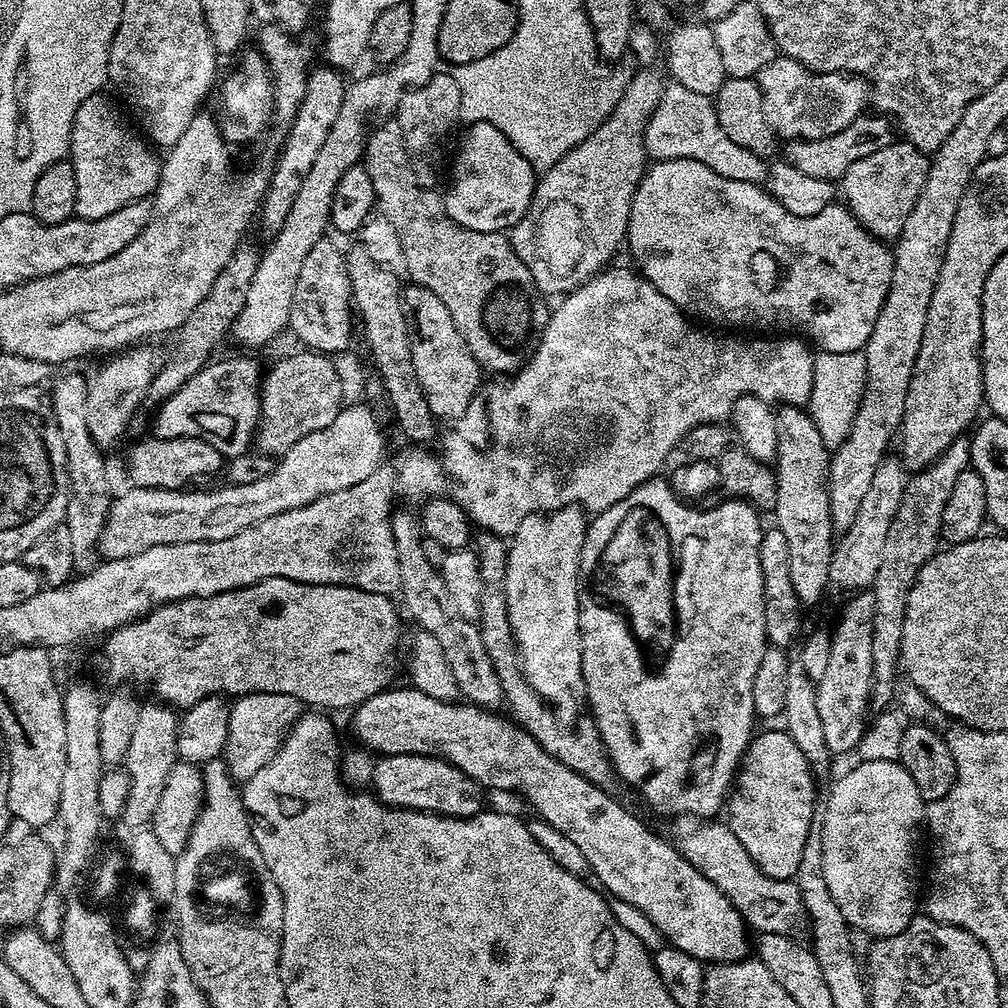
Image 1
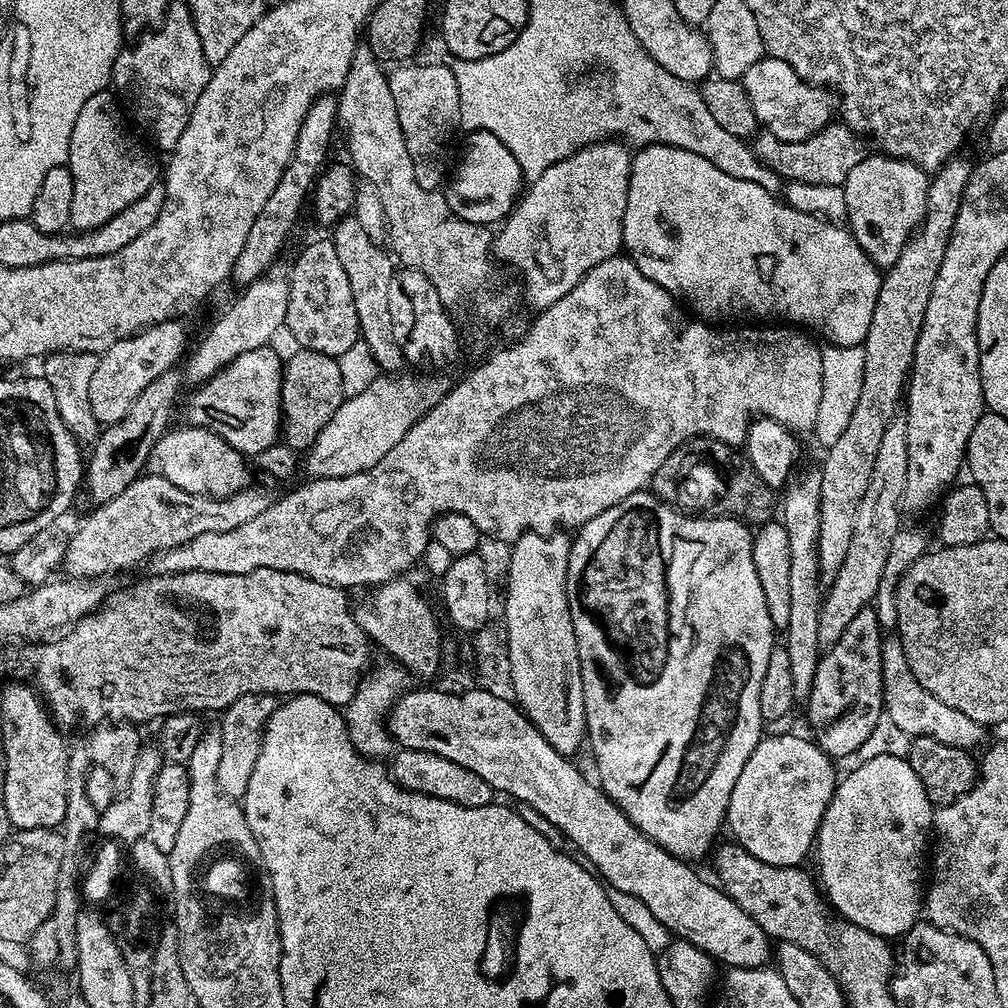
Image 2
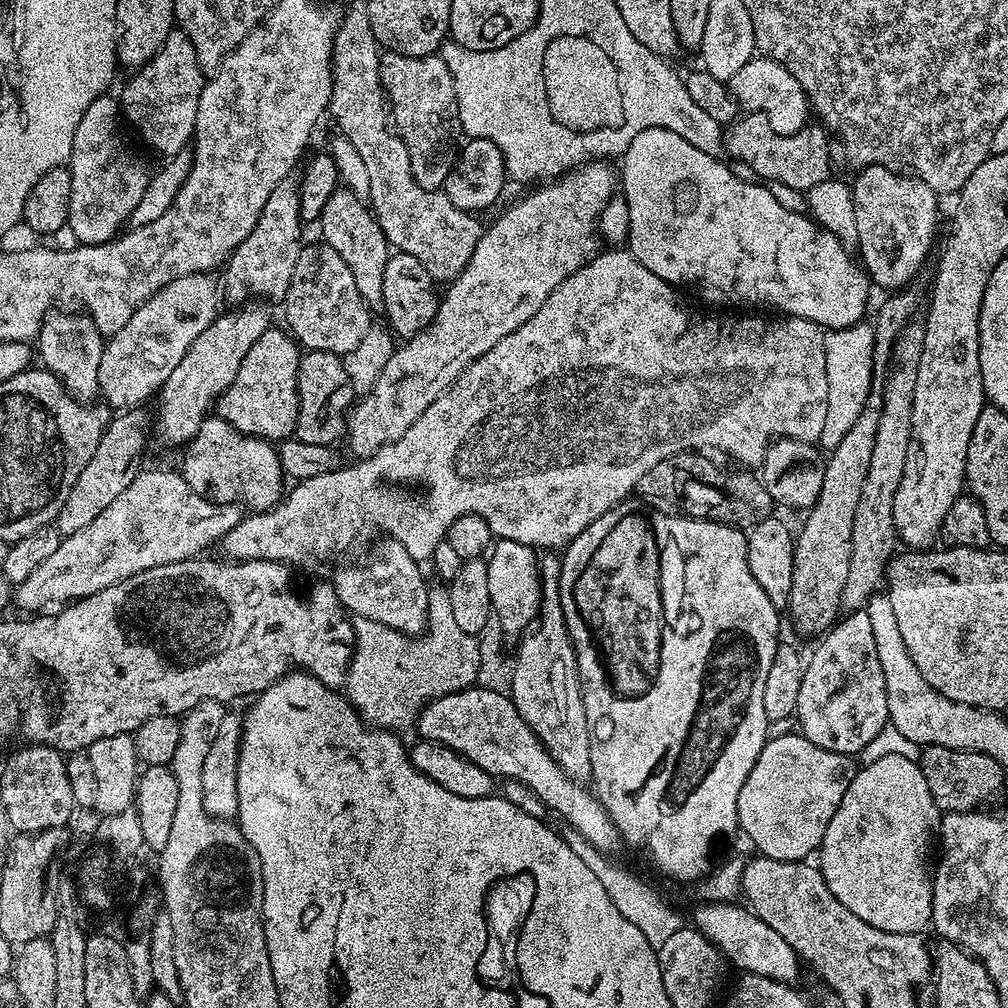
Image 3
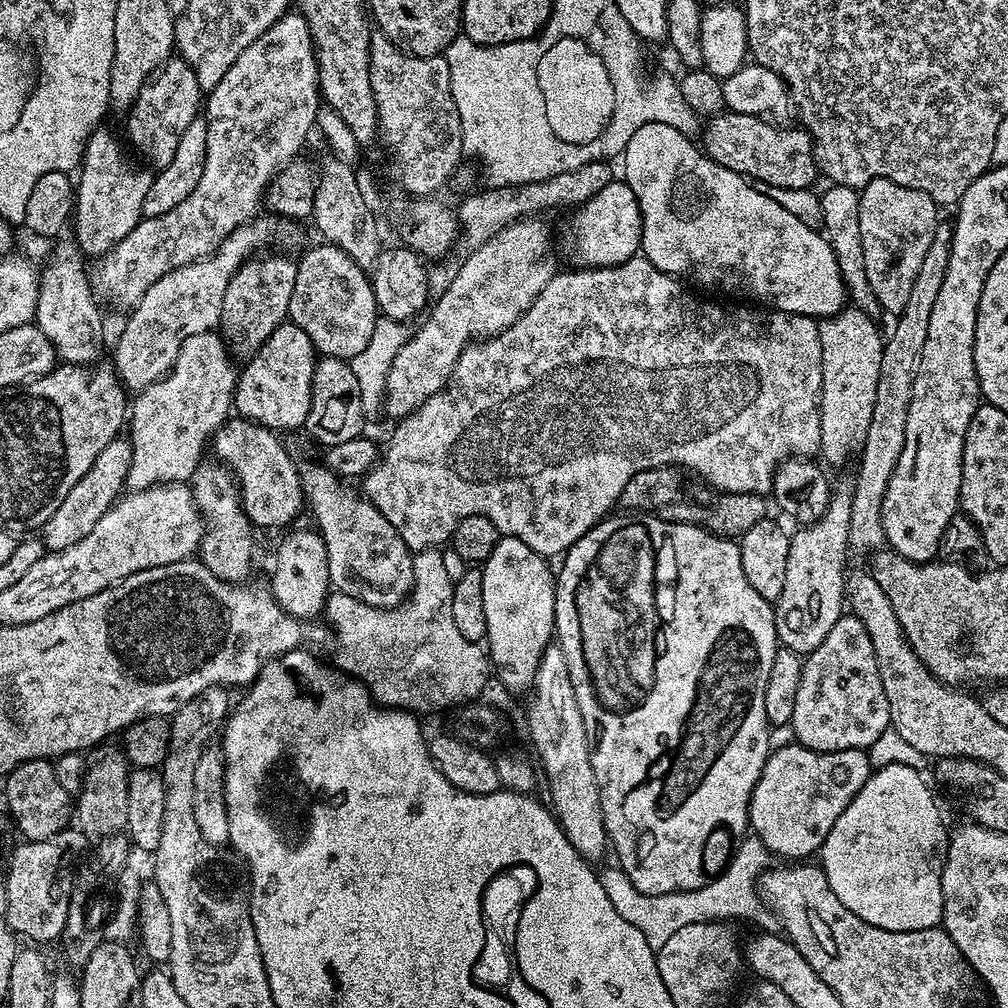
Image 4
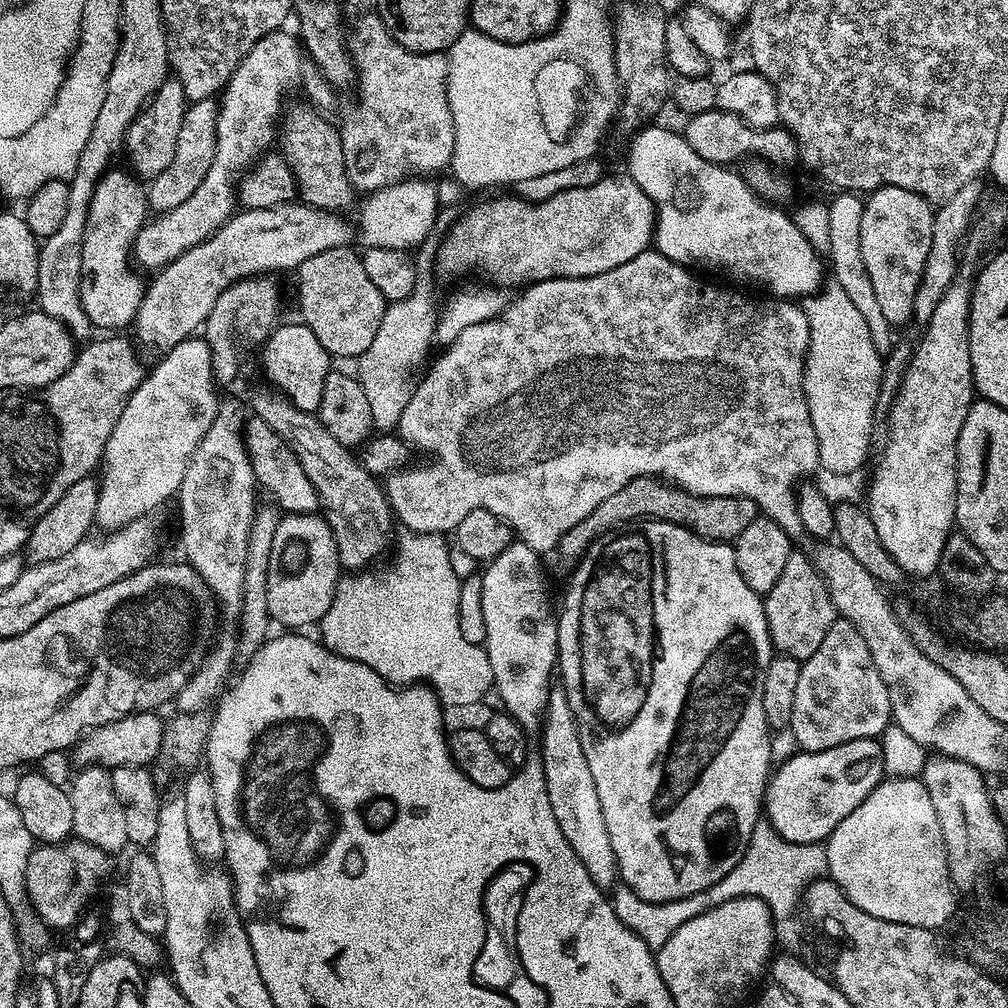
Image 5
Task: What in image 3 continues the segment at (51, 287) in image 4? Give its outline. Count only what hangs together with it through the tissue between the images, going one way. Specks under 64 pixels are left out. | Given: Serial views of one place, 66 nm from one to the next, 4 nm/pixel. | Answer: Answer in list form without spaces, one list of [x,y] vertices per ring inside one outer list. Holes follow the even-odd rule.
[[[56,310],[44,317],[44,324],[40,327],[38,360],[64,383],[64,388],[75,400],[92,402],[97,399],[100,390],[98,366],[102,366],[105,343],[105,337],[101,336],[91,316],[63,316]]]

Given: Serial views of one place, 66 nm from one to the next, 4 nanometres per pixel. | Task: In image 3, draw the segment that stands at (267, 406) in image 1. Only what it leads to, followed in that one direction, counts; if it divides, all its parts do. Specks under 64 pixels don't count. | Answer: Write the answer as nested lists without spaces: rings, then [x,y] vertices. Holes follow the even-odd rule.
[[[305,351],[300,358],[298,366],[298,422],[296,423],[295,439],[311,444],[335,445],[336,439],[343,437],[346,432],[346,421],[350,415],[350,409],[354,404],[354,393],[350,378],[346,374],[346,366],[343,359],[335,356],[333,352],[309,352]]]

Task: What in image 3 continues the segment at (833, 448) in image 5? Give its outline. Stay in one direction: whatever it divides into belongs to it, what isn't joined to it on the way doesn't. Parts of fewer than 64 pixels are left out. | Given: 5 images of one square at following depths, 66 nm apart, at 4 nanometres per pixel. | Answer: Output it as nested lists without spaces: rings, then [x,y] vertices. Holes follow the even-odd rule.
[[[861,322],[849,328],[829,331],[824,338],[826,350],[826,422],[822,426],[818,444],[821,449],[831,450],[842,442],[842,434],[854,426],[858,414],[862,414],[868,391],[872,388],[872,347],[876,339],[872,334],[873,325]]]

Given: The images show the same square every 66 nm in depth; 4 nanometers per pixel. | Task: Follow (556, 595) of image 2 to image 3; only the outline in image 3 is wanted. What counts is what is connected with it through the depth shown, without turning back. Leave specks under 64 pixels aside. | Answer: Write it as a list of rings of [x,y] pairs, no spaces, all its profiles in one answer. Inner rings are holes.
[[[556,554],[539,557],[540,613],[534,627],[520,640],[525,639],[516,652],[516,660],[514,656],[510,695],[518,714],[522,714],[526,726],[534,730],[554,762],[558,762],[558,766],[562,766],[572,780],[584,782],[592,775],[590,734],[586,726],[578,662],[560,601],[560,561],[561,557]]]

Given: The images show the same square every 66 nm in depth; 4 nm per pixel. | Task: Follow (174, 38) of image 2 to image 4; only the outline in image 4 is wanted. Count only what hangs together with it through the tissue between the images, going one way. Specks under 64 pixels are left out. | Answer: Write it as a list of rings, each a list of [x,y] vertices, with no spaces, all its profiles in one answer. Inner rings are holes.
[[[169,58],[158,71],[152,73],[148,83],[142,86],[138,98],[128,109],[127,143],[137,148],[153,169],[170,166],[174,153],[178,150],[178,141],[182,138],[186,126],[198,118],[202,108],[202,93],[198,80],[185,60]]]

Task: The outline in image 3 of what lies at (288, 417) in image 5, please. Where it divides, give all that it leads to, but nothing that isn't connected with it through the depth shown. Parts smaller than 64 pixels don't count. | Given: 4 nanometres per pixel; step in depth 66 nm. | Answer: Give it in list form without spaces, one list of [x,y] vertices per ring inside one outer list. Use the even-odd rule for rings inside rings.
[[[384,538],[384,541],[372,552],[372,557],[357,568],[340,568],[330,577],[332,589],[338,594],[340,606],[345,613],[362,620],[373,620],[396,632],[402,632],[409,638],[416,638],[428,627],[428,593],[430,584],[424,581],[421,565],[408,553],[397,540]]]

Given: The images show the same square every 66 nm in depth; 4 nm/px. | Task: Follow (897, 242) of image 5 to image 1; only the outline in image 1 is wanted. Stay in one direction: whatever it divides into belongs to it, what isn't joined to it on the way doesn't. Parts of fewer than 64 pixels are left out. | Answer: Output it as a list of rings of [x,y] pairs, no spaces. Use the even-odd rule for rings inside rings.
[[[894,142],[882,150],[874,150],[874,154],[854,162],[846,170],[842,181],[843,203],[871,236],[885,242],[895,241],[902,226],[906,226],[906,218],[910,218],[910,210],[914,210],[914,202],[918,202],[918,194],[922,194],[929,163],[925,153],[907,142]]]

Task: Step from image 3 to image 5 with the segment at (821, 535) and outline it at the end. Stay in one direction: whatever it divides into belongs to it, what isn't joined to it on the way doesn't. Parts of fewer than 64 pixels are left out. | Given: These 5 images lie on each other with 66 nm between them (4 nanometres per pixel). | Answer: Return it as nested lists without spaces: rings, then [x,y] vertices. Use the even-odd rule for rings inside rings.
[[[794,550],[786,558],[786,570],[782,578],[763,597],[764,613],[770,630],[773,649],[781,656],[789,656],[801,662],[808,660],[822,646],[822,638],[837,620],[836,607],[828,593],[824,580],[813,566],[811,559],[800,550]]]

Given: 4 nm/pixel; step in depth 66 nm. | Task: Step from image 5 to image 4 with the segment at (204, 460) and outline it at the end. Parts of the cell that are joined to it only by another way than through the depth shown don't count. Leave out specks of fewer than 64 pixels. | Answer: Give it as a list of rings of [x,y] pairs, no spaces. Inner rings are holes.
[[[202,462],[192,475],[190,487],[196,508],[204,521],[203,538],[200,539],[198,558],[218,578],[228,583],[241,583],[249,577],[252,562],[251,520],[240,505],[239,489],[235,477],[220,464]]]

